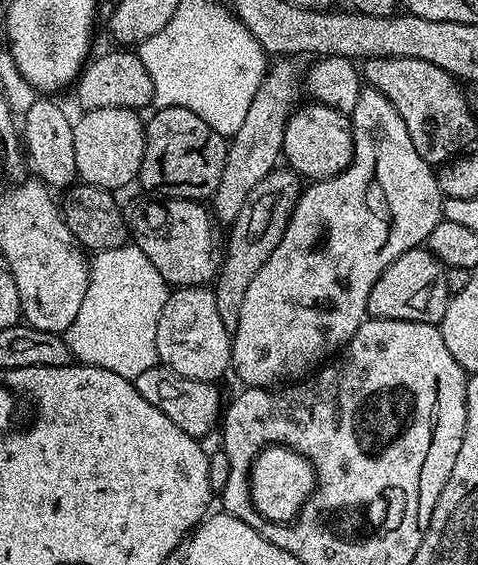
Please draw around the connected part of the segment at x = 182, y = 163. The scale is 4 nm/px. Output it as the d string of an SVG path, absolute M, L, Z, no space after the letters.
M168 106L162 110L154 109L152 113L153 119L145 122L145 147L139 175L140 185L145 185L149 192L156 192L167 198L212 199L214 192L219 188L219 180L223 176L223 164L227 160L229 151L227 140L219 132L203 124L203 120L199 120L199 116L195 116L195 112L187 108Z

